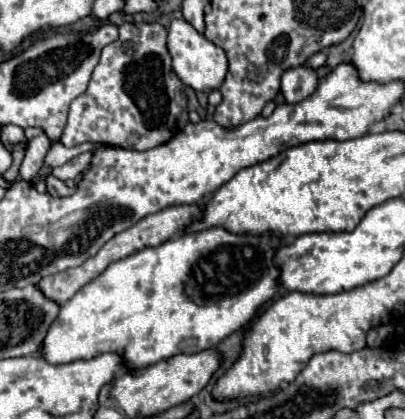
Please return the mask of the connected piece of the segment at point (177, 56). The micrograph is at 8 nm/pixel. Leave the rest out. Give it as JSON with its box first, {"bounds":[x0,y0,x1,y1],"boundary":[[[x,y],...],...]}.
{"bounds":[168,20,228,92],"boundary":[[[172,20],[168,28],[168,50],[176,76],[196,92],[212,92],[224,82],[228,72],[228,58],[224,50],[220,50],[220,46],[216,46],[214,42],[208,42],[186,20]]]}

